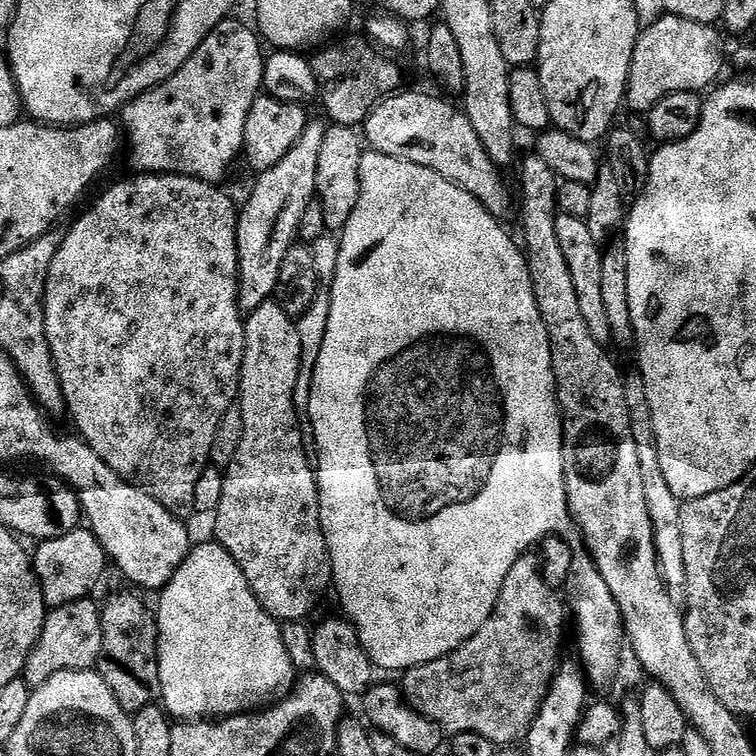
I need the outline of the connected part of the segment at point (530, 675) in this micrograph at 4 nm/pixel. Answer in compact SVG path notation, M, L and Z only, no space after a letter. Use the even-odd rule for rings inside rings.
M525 554L518 558L518 562L514 562L514 566L510 566L510 574L506 574L506 582L502 582L502 591L496 603L496 611L493 612L491 618L482 626L482 630L478 630L478 634L474 634L474 638L470 638L458 650L454 650L450 654L446 654L442 658L438 658L434 662L426 662L422 666L414 666L407 669L403 673L402 687L404 695L407 696L409 704L413 708L419 709L424 716L429 716L431 720L439 724L445 733L455 734L457 732L473 731L474 734L482 734L488 738L490 742L497 746L503 744L512 744L515 740L523 741L527 737L528 731L532 729L536 715L540 710L540 704L548 694L548 688L552 685L552 680L562 663L560 657L560 647L564 644L564 604L560 601L557 589L549 582L545 569L542 567L542 560L539 555Z

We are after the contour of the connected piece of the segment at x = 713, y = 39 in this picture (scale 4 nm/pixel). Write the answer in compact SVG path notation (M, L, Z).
M664 14L661 17L641 31L630 62L626 104L641 114L651 112L654 105L670 94L703 93L704 88L711 89L724 68L724 44L713 25L681 16Z

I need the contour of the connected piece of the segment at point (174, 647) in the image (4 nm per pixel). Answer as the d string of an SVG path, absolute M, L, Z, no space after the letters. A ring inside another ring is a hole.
M218 542L212 544L197 543L188 557L178 566L174 578L159 593L160 608L155 609L158 634L166 638L166 666L160 670L160 696L163 707L169 717L180 722L199 722L209 718L223 718L226 716L238 716L246 712L263 710L271 705L279 704L284 697L292 693L292 689L298 680L297 668L292 665L290 654L286 650L286 642L280 633L281 625L277 622L261 604L260 599L252 593L248 579L244 577L244 571L238 566L238 562Z

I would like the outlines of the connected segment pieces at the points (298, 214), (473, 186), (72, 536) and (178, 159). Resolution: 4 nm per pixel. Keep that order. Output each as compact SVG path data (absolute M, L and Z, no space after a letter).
M309 119L302 138L294 142L294 150L290 150L278 166L259 173L260 181L253 186L248 201L239 209L240 307L245 313L253 312L262 306L262 302L277 295L282 258L286 258L286 250L297 243L306 206L317 199L318 158L322 151L322 138L329 127L321 120Z
M404 91L385 95L364 121L362 132L367 147L373 152L401 156L418 166L433 168L442 174L442 178L477 196L483 204L488 205L490 211L503 213L503 208L512 200L512 192L504 181L505 173L484 149L482 138L478 138L466 113L457 105L455 108L436 96Z
M88 526L70 530L70 534L62 534L62 538L39 541L35 548L36 577L40 580L44 602L49 609L89 599L104 576L104 567L109 567L110 564L102 542Z
M236 19L222 21L176 73L124 105L122 128L126 133L126 148L132 151L132 164L137 173L177 172L219 185L220 179L231 170L232 163L241 159L246 118L264 86L266 52L260 49L262 40L257 29Z

